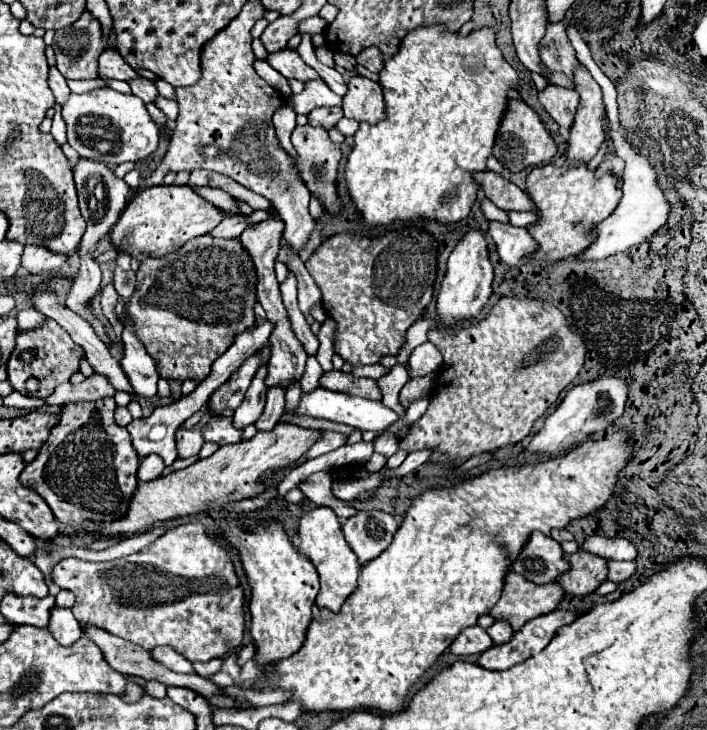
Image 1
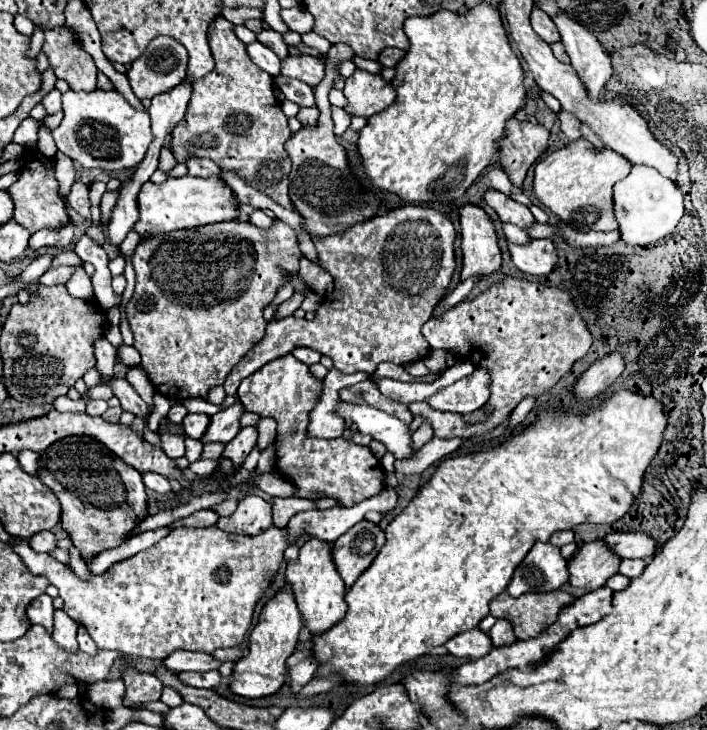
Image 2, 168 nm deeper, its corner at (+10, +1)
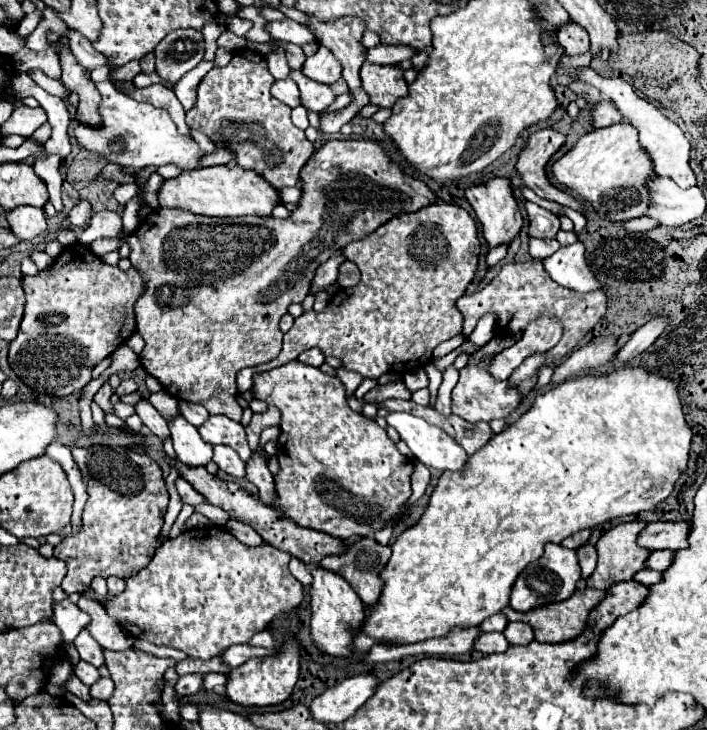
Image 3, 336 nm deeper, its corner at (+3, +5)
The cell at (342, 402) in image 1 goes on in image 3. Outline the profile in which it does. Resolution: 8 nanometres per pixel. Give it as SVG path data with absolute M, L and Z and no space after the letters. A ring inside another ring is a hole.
M391 413L387 423L399 431L401 439L423 465L439 471L465 469L469 455L441 427L431 425L411 413Z

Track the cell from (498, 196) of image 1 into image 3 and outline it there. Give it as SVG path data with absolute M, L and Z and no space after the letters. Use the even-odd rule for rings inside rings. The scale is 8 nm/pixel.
M525 203L525 209L529 213L529 235L539 239L555 239L557 231L561 229L559 217L535 203Z

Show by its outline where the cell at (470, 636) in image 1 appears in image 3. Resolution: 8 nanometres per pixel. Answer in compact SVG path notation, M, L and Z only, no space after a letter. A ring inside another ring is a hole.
M481 633L481 637L475 641L475 651L479 653L505 653L509 647L509 641L503 633Z

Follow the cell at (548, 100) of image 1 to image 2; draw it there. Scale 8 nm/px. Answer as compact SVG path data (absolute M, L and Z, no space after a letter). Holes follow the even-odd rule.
M564 111L558 113L558 119L560 119L560 129L562 129L562 133L564 133L570 141L576 141L576 139L580 137L580 121L578 121L574 115L564 113Z

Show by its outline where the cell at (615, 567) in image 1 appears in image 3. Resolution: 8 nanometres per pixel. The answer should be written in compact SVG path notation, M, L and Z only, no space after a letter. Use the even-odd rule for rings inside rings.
M653 551L647 559L647 567L663 571L667 569L667 565L671 565L671 557L675 557L675 551Z

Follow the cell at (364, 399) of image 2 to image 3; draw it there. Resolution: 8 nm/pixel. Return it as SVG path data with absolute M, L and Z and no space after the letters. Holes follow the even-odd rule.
M389 399L385 401L383 405L379 407L387 407L391 411L409 411L433 425L439 425L443 427L451 437L455 437L455 441L459 441L459 445L469 453L473 455L477 449L481 449L483 445L487 445L487 441L493 437L493 431L489 427L489 423L481 421L481 423L469 423L469 421L463 421L461 417L455 417L455 415L441 415L437 413L435 409L431 407L421 407L413 401L397 401L397 399Z

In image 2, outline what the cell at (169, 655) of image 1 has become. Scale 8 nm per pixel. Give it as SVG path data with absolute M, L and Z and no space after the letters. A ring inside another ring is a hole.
M182 649L164 657L162 663L170 671L176 671L176 673L182 673L182 671L212 671L212 669L218 669L222 665L220 661L216 661L208 653L194 653L194 651L182 651Z

